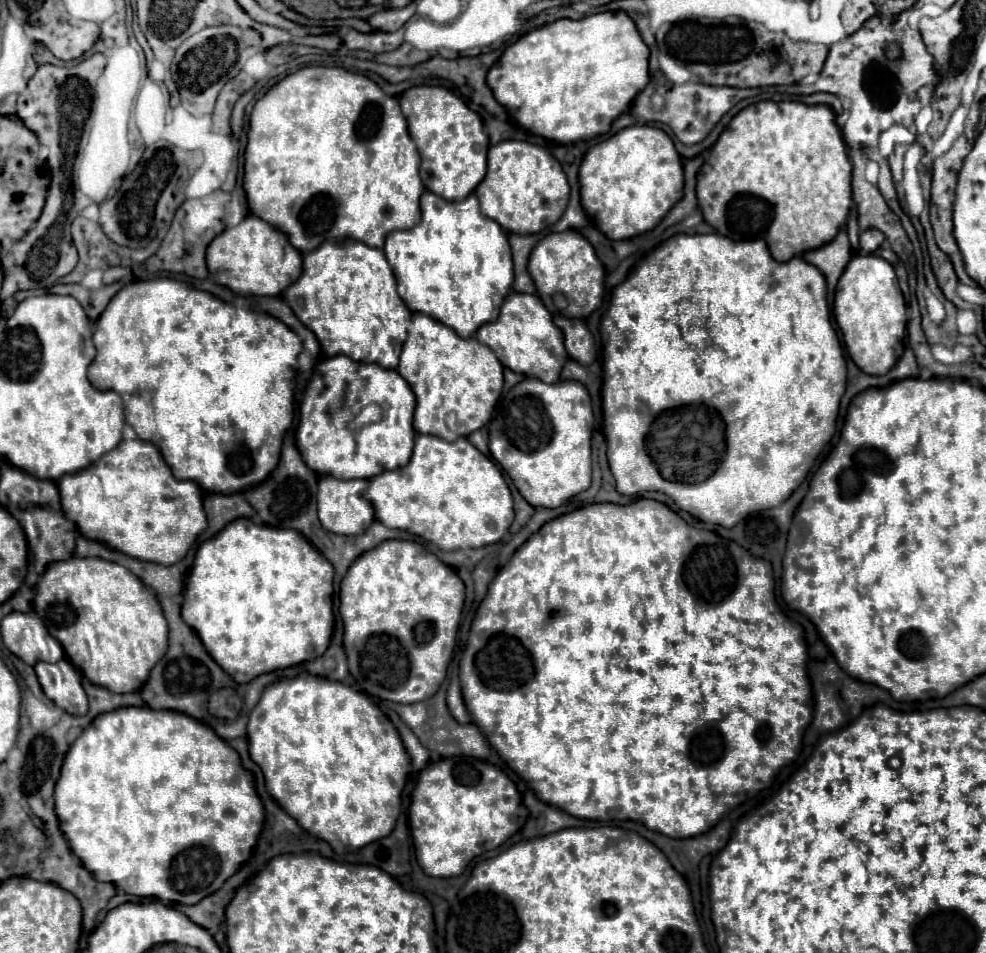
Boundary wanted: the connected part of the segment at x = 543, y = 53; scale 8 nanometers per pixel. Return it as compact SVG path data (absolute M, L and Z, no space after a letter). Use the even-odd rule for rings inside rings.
M624 10L590 14L580 20L560 18L530 30L510 44L500 60L490 68L488 86L492 88L496 100L508 110L512 120L522 128L547 140L570 144L606 134L610 124L620 114L630 110L632 100L646 88L650 80L648 56L648 46L636 30L634 20Z

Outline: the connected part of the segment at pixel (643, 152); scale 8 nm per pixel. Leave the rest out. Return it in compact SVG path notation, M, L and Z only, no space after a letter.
M628 126L618 134L610 136L608 140L592 146L584 156L578 176L582 208L592 218L594 226L600 228L612 240L624 240L652 230L668 214L668 210L678 200L682 200L682 156L678 156L672 138L664 130L654 126Z

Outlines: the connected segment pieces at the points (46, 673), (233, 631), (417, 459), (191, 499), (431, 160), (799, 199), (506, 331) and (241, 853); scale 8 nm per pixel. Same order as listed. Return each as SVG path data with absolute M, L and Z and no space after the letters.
M64 660L56 664L34 666L44 694L62 710L72 716L84 716L88 712L88 698L80 684L80 672Z
M238 518L198 548L184 590L182 618L198 632L210 656L238 684L248 684L260 674L314 660L326 652L334 626L332 576L332 564L300 532Z
M418 434L410 462L404 468L386 470L376 478L372 478L366 490L366 500L374 504L376 518L384 526L408 530L428 540L430 544L436 544L440 550L446 552L494 544L502 540L502 536L508 532L514 520L512 494L502 472L490 458L486 458L478 448L474 448L464 436L454 442L446 442L438 436Z
M138 438L122 440L98 464L74 476L62 476L58 488L64 514L86 538L100 540L138 560L176 564L206 528L202 488L196 482L174 478L158 448Z
M426 84L408 88L400 96L400 108L422 158L420 178L426 190L446 196L446 200L462 200L474 192L486 174L486 152L490 148L482 118L450 90Z
M766 100L744 108L712 146L710 158L700 172L696 194L704 220L718 234L732 240L766 240L770 254L778 262L830 242L846 222L852 204L852 162L836 126L834 110L822 104L808 106L802 102Z
M512 292L504 300L498 320L478 328L476 338L482 344L486 344L506 368L524 376L540 378L548 384L558 382L560 370L568 358L566 348L562 344L562 332L558 332L558 328L552 322L550 312L546 310L546 306L536 294Z
M128 706L100 714L92 722L96 724L84 728L82 736L76 738L76 742L70 746L54 792L56 816L60 818L60 828L68 838L72 852L82 860L82 864L94 874L98 882L110 882L132 896L170 900L178 904L198 904L204 896L214 894L230 876L236 874L238 866L252 856L252 848L256 846L264 822L264 808L256 794L254 776L240 764L238 752L230 748L226 740L222 740L210 726L182 712L152 710L148 706Z

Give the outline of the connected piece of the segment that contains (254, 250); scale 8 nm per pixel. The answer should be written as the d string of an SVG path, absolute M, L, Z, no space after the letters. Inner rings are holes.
M250 214L238 226L226 228L210 242L206 264L212 278L236 294L278 296L302 274L302 252L288 242L284 232Z

